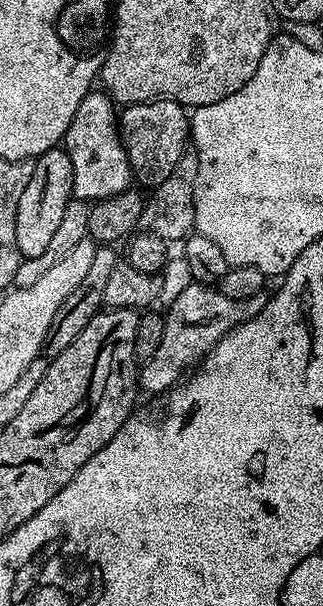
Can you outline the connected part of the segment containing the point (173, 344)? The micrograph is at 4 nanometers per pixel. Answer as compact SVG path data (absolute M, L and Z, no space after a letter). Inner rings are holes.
M192 284L181 292L171 306L166 307L163 319L165 336L161 338L161 348L157 348L152 358L141 366L141 386L148 390L148 395L158 396L163 391L170 390L229 331L257 316L257 312L265 308L268 300L268 295L263 292L245 300L237 300L225 296L218 288L211 287L210 290L207 286L210 285Z

